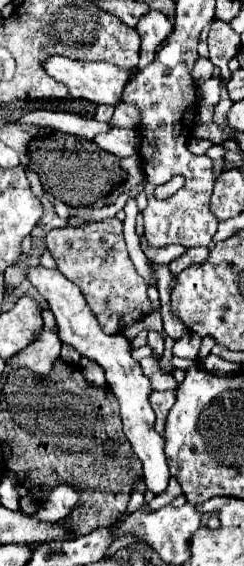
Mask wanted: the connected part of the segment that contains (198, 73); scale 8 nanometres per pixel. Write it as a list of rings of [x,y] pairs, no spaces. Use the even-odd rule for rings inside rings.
[[[199,58],[197,62],[195,62],[195,68],[193,68],[193,80],[197,82],[197,84],[203,84],[205,80],[209,80],[213,76],[215,66],[209,62],[209,60],[205,60],[205,58]]]

